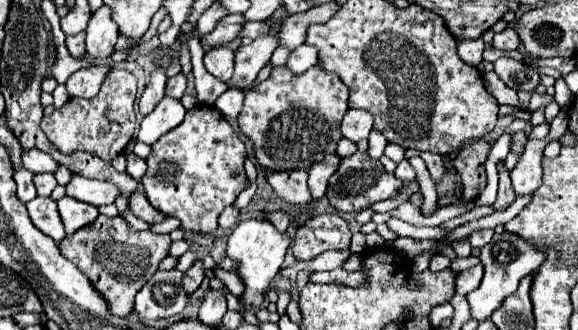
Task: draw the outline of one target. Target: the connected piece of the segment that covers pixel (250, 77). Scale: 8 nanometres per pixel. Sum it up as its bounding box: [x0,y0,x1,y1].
[229,23,279,91]

